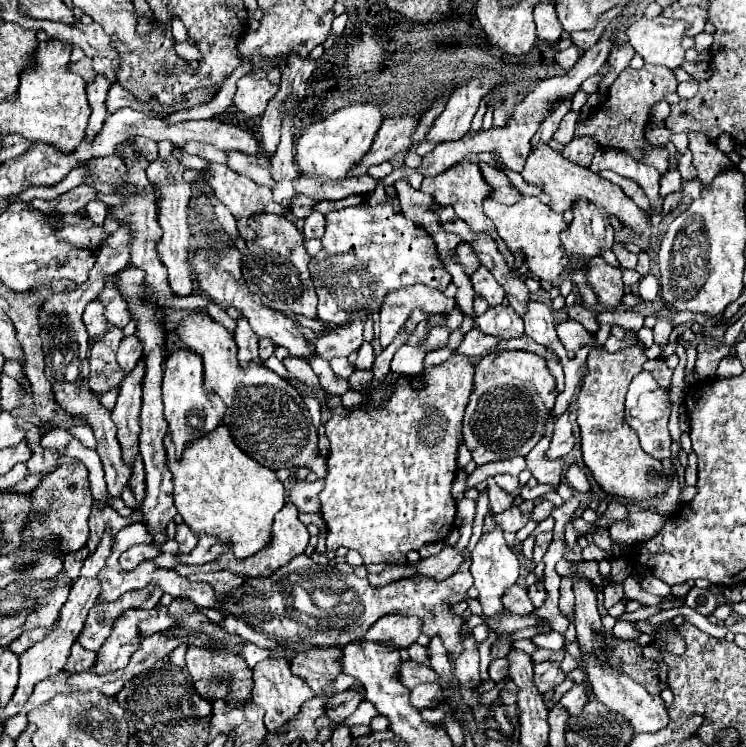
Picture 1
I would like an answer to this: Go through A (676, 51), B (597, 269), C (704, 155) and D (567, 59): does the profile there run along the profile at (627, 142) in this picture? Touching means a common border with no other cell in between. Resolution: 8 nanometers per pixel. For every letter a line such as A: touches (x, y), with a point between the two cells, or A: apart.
A: touches (660, 65)
B: apart
C: apart
D: apart

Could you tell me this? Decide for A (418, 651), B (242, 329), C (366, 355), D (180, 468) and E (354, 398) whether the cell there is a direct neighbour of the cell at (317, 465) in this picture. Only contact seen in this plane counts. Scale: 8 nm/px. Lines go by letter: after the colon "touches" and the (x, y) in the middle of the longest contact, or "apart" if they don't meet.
A: apart
B: touches (236, 354)
C: apart
D: touches (243, 451)
E: apart

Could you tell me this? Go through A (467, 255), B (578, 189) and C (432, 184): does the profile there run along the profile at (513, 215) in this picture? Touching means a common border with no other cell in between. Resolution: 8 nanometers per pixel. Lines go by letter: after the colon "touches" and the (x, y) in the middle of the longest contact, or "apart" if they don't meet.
A: apart
B: touches (554, 210)
C: touches (486, 214)

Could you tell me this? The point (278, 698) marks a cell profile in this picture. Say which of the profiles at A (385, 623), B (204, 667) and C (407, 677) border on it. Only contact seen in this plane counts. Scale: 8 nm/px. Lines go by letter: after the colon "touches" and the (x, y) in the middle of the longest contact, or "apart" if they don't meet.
A: apart
B: touches (252, 684)
C: apart

